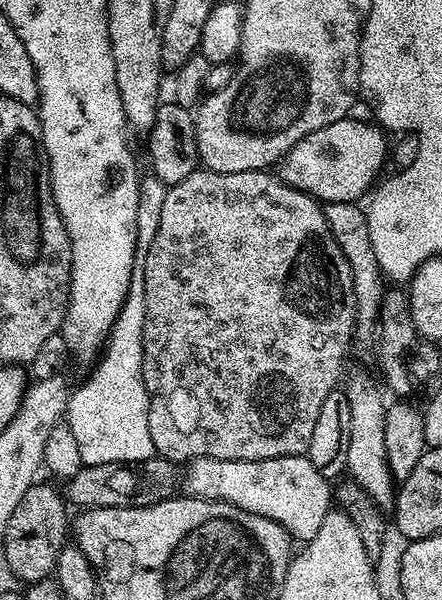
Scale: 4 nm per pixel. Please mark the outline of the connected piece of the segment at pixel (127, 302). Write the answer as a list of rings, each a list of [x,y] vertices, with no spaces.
[[[144,175],[139,178],[139,195],[137,197],[136,225],[137,250],[134,252],[132,279],[128,283],[128,295],[120,307],[120,315],[116,315],[116,323],[110,332],[110,338],[96,362],[89,370],[90,378],[77,390],[70,394],[66,403],[64,423],[72,431],[76,439],[76,447],[80,447],[80,459],[83,465],[99,465],[100,463],[137,463],[155,456],[152,434],[148,432],[148,403],[150,396],[144,387],[142,374],[142,344],[144,343],[144,270],[148,257],[148,248],[160,227],[161,208],[164,207],[167,186],[160,178]]]

